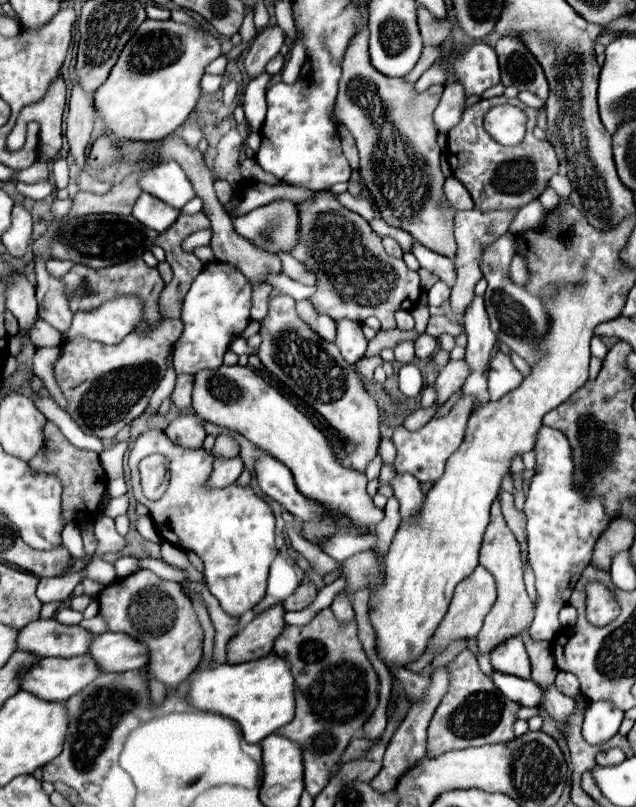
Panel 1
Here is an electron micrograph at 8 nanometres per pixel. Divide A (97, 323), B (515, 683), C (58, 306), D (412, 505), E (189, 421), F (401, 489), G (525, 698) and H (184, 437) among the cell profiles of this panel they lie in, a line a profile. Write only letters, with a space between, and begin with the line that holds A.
A
B G
C
D F
E H

